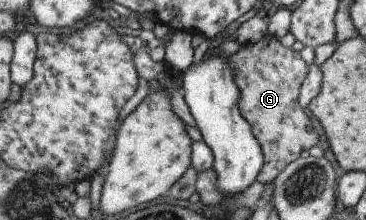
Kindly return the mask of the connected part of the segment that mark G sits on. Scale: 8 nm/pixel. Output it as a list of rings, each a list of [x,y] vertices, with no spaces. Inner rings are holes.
[[[265,34],[259,42],[231,53],[228,61],[234,70],[235,84],[239,89],[238,111],[249,124],[262,152],[262,167],[255,180],[261,184],[269,183],[303,150],[309,150],[319,142],[317,132],[298,103],[300,84],[308,73],[308,66],[297,51],[282,46],[269,34]]]

